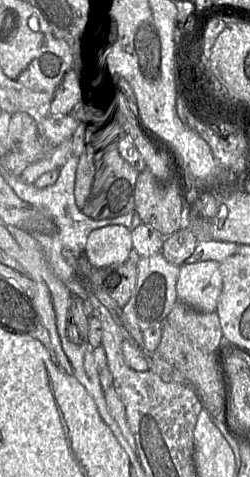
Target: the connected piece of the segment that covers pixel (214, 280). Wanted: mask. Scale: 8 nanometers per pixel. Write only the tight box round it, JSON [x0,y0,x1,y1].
[177,263,223,313]

